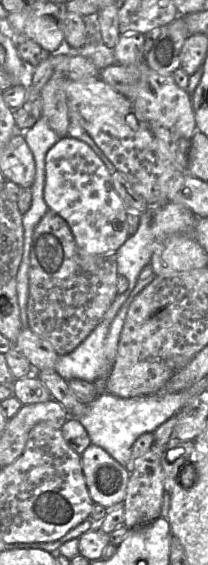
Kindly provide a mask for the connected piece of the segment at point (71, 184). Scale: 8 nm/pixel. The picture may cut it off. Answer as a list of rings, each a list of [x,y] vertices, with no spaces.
[[[60,138],[45,157],[44,201],[68,224],[77,246],[88,254],[116,252],[127,240],[128,209],[115,191],[111,174],[83,141]]]

